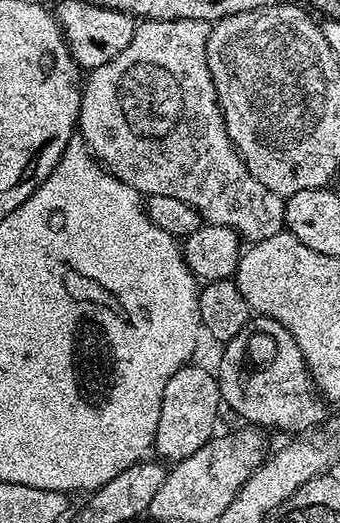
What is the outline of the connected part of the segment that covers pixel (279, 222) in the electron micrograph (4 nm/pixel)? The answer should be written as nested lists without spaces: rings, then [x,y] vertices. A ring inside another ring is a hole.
[[[148,19],[140,22],[135,28],[133,39],[113,61],[101,65],[97,70],[90,72],[82,84],[83,100],[79,106],[79,122],[77,124],[78,134],[82,142],[87,144],[91,154],[111,172],[116,175],[123,183],[133,189],[137,189],[140,195],[150,197],[152,195],[164,195],[165,197],[177,197],[180,201],[185,201],[193,205],[193,209],[199,211],[199,218],[204,224],[225,225],[233,229],[248,244],[260,243],[265,241],[265,237],[273,237],[277,232],[284,230],[285,227],[285,199],[284,196],[273,193],[273,189],[265,189],[253,173],[249,173],[247,162],[240,155],[233,144],[229,133],[225,129],[223,114],[219,108],[219,98],[213,85],[213,77],[209,73],[207,64],[207,42],[211,36],[212,24],[205,19],[178,19],[177,21],[157,21]]]

